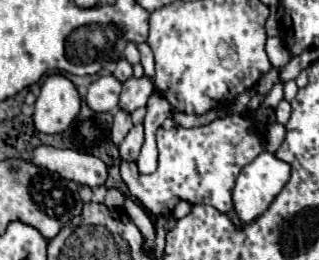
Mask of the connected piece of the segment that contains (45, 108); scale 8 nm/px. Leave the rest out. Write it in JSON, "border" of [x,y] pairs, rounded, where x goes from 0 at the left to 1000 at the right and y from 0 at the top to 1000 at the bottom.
{"border":[[[191,281],[154,288],[103,404],[103,473],[129,512],[204,504],[248,435],[254,373],[235,327]]]}

